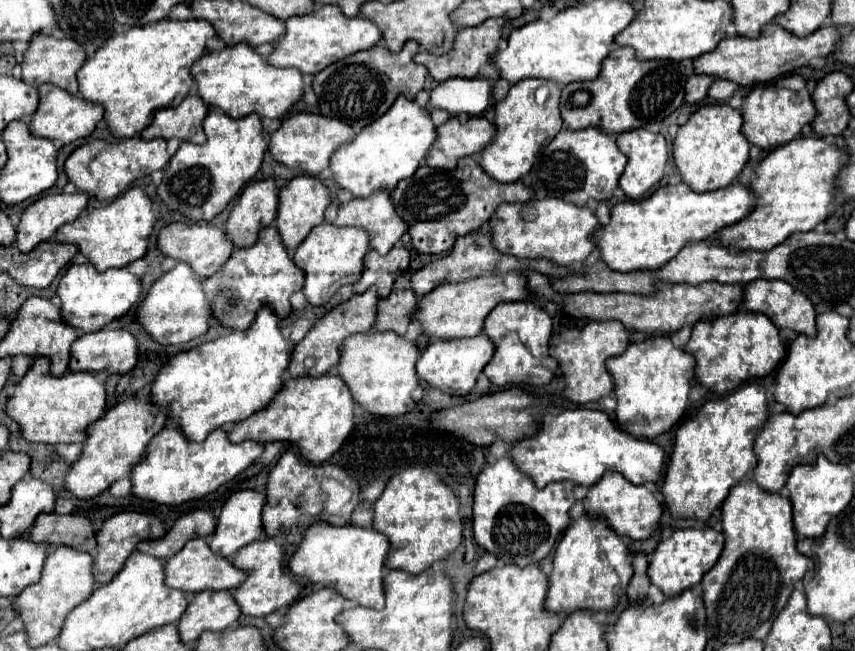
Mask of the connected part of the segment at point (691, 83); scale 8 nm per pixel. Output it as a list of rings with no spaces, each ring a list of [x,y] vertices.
[[[691,75],[687,85],[685,85],[687,87],[685,99],[689,103],[699,103],[701,99],[707,97],[707,91],[709,91],[713,81],[715,81],[715,77],[711,77],[711,75]]]

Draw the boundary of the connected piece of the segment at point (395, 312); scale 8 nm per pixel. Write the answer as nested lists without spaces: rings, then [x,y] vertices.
[[[403,271],[391,289],[391,295],[379,301],[375,329],[397,331],[399,335],[405,335],[407,325],[411,323],[417,307],[419,301],[411,289],[411,271]]]

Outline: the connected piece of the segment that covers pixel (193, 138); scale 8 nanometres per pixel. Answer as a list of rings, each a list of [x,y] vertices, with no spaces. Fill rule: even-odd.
[[[189,95],[181,105],[173,109],[157,111],[153,123],[141,133],[143,139],[171,139],[177,137],[181,141],[203,143],[203,119],[207,117],[207,103],[199,99],[199,95]]]

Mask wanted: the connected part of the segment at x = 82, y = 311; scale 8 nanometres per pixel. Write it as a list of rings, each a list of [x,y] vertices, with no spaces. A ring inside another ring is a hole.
[[[91,263],[71,265],[59,283],[57,295],[61,299],[63,321],[81,333],[91,333],[121,319],[137,303],[141,297],[141,281],[129,271],[129,267],[99,273]]]

